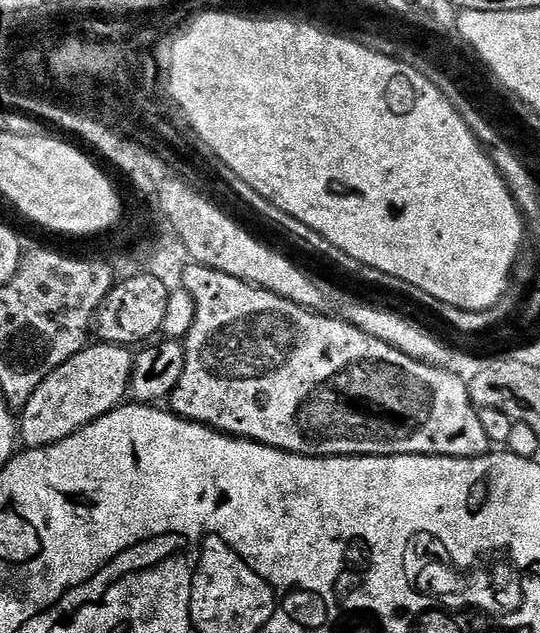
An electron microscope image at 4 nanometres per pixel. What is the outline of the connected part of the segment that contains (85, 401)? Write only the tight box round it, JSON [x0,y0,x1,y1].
[18,341,134,447]

